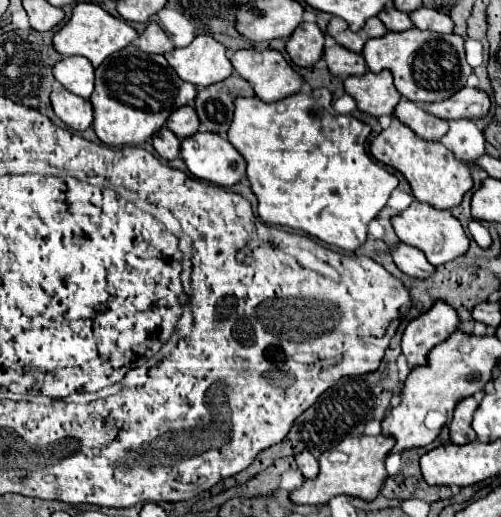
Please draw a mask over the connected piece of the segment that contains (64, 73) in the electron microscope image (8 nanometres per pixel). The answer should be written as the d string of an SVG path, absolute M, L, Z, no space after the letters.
M62 57L54 65L54 77L82 99L90 99L94 91L94 67L84 57Z

